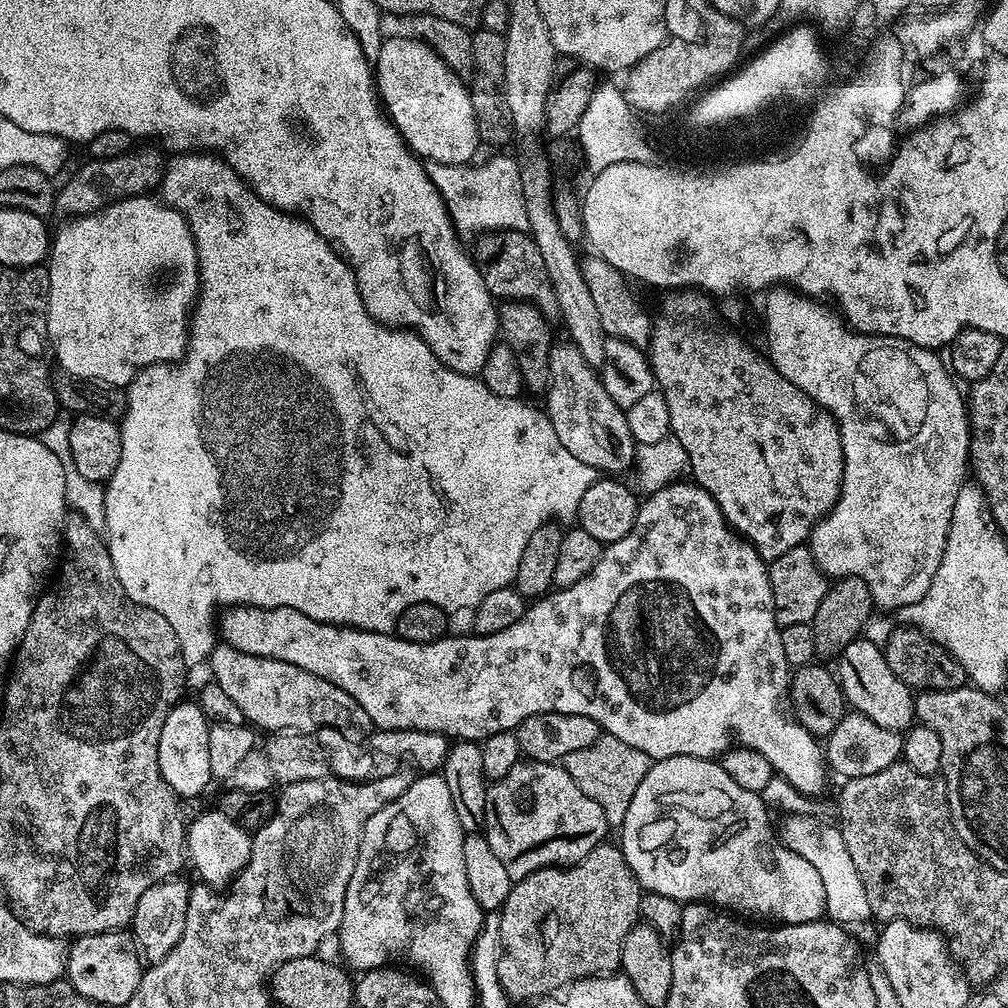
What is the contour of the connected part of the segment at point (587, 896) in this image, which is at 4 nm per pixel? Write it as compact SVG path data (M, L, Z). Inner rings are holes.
M615 843L594 846L586 858L577 864L543 868L513 883L501 914L501 942L498 954L498 981L509 1001L524 1004L540 998L540 990L550 994L550 986L557 990L589 976L612 974L620 968L622 944L630 930L641 919L642 889L626 862L622 850Z

